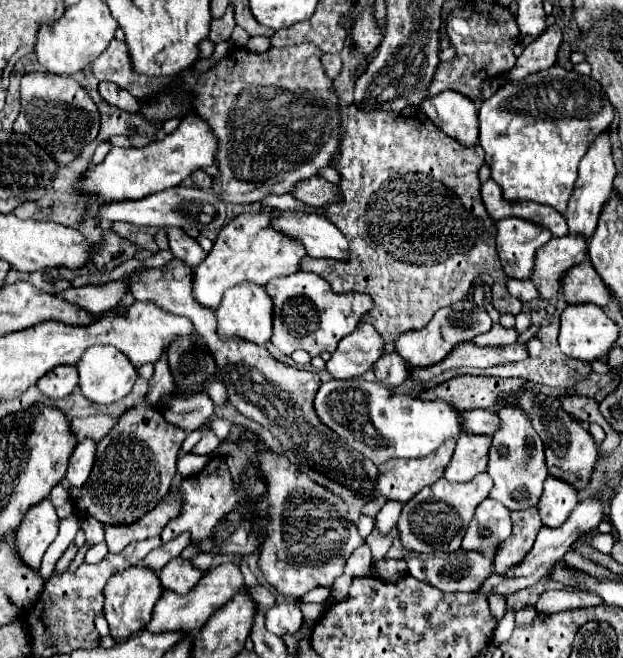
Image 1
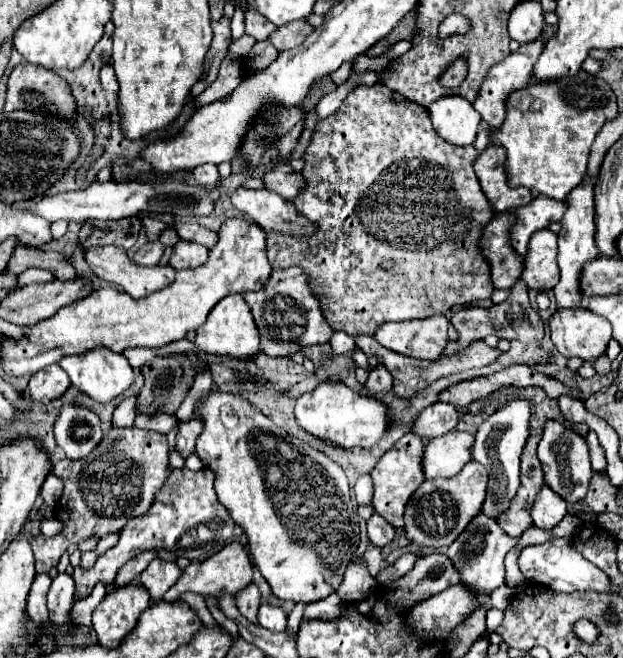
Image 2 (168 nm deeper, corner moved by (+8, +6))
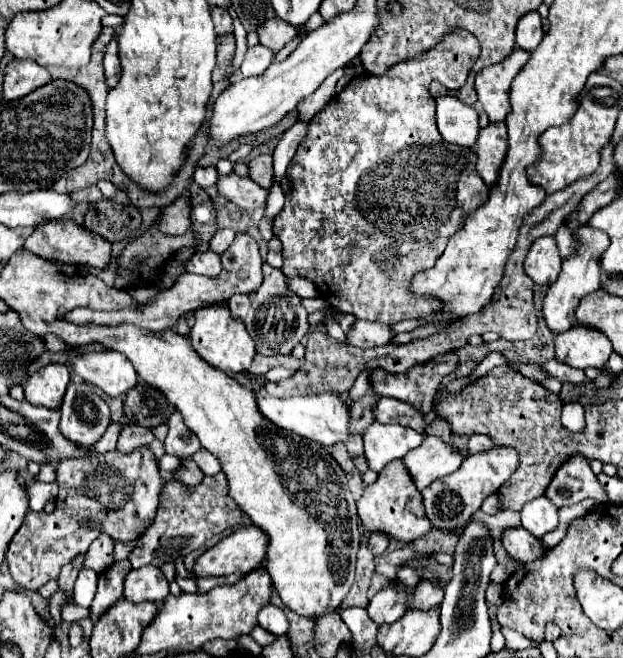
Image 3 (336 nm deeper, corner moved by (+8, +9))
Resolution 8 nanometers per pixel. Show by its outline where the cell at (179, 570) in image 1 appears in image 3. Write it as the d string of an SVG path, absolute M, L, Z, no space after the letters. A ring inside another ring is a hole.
M152 565L132 569L124 581L124 597L134 603L164 601L168 593L168 581L164 573Z

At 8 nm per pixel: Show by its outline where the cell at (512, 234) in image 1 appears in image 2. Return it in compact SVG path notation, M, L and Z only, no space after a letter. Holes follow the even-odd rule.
M548 196L534 198L528 206L516 210L516 224L512 228L512 246L518 254L526 254L528 240L536 230L546 228L550 222L560 222L568 210L566 202L552 200Z

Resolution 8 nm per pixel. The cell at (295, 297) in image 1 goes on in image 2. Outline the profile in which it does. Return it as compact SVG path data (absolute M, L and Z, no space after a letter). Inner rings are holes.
M296 266L288 270L272 270L264 288L244 294L244 300L250 306L260 332L260 348L268 356L290 356L304 346L324 344L332 336L332 328L328 326L320 304L312 296L312 290L308 290L308 278L304 278L304 270L296 270ZM276 296L290 300L276 300Z

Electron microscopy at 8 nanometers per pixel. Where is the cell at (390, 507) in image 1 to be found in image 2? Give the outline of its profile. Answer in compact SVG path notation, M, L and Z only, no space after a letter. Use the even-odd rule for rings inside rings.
M372 514L372 518L368 520L368 536L374 546L378 546L378 548L388 546L392 542L394 534L396 534L396 530L392 524L388 524L382 516Z

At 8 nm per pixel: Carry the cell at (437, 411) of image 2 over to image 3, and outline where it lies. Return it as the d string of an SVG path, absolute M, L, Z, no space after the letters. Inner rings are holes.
M382 397L378 399L376 407L374 407L374 417L378 423L396 423L402 427L412 427L414 431L426 433L426 419L424 413L416 411L416 407L412 407L410 403L402 403L398 399L390 399L390 397Z

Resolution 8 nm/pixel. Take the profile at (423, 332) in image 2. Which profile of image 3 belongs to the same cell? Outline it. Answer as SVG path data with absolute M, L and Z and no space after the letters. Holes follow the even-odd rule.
M356 321L354 327L346 333L348 343L360 349L370 349L378 345L388 345L394 339L394 331L388 323L372 323L372 321Z

